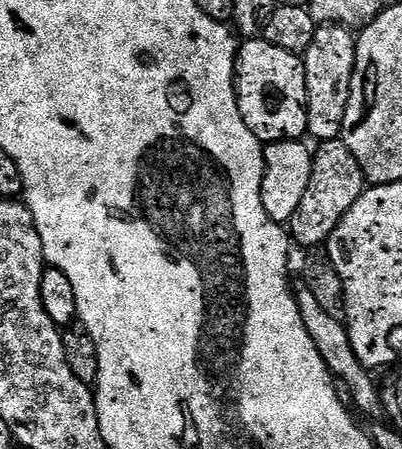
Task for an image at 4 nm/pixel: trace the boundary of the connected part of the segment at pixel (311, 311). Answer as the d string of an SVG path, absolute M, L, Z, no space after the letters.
M305 284L297 287L296 297L300 320L304 320L304 328L308 328L308 336L312 336L312 344L316 344L316 352L320 352L320 360L324 360L327 370L341 383L344 390L344 385L346 385L347 391L345 390L345 393L348 398L348 393L350 393L351 399L349 398L349 401L352 403L353 409L363 419L365 419L364 417L371 418L369 420L371 423L381 423L386 418L386 409L382 403L382 391L379 383L374 383L374 378L370 375L373 373L356 356L346 331L345 321L336 316L328 316L328 312L324 312L324 308L316 301L316 296L312 296L312 292L308 292Z

